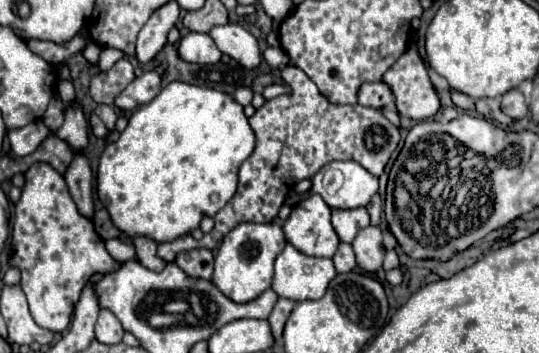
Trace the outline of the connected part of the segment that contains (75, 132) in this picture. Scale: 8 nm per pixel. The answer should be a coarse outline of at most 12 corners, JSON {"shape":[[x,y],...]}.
{"shape":[[80,103],[64,111],[58,137],[74,151],[88,145],[88,121]]}

